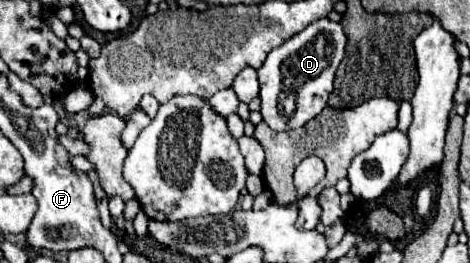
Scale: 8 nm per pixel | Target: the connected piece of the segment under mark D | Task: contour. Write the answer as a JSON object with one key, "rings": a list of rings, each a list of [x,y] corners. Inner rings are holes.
{"rings":[[[320,18],[306,26],[300,34],[282,44],[282,52],[270,52],[264,64],[258,68],[260,80],[260,114],[264,122],[276,132],[290,132],[304,126],[328,102],[334,84],[334,72],[344,58],[346,34],[340,22]],[[294,100],[294,106],[286,102]]]}

